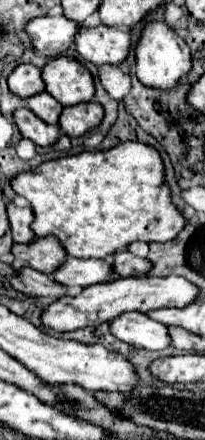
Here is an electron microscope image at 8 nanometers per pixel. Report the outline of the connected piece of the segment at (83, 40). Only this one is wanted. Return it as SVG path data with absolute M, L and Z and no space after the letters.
M84 27L80 29L74 49L92 65L120 65L130 53L130 31L120 27Z

